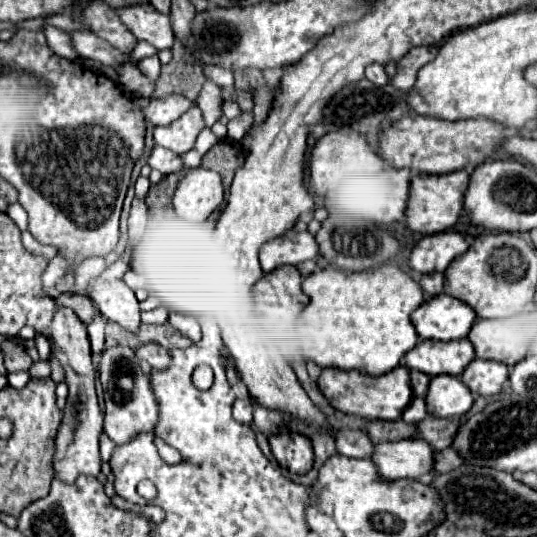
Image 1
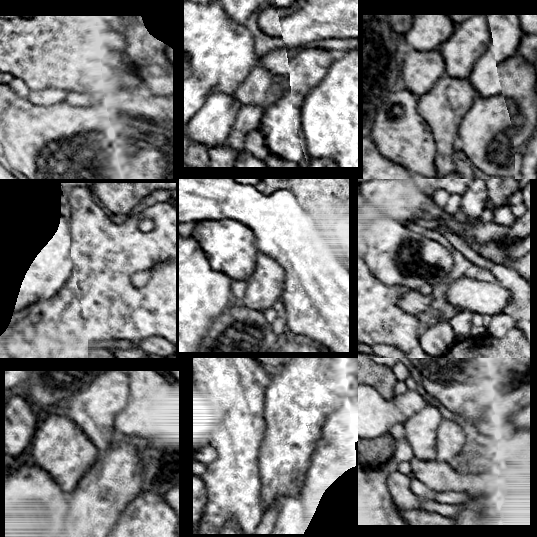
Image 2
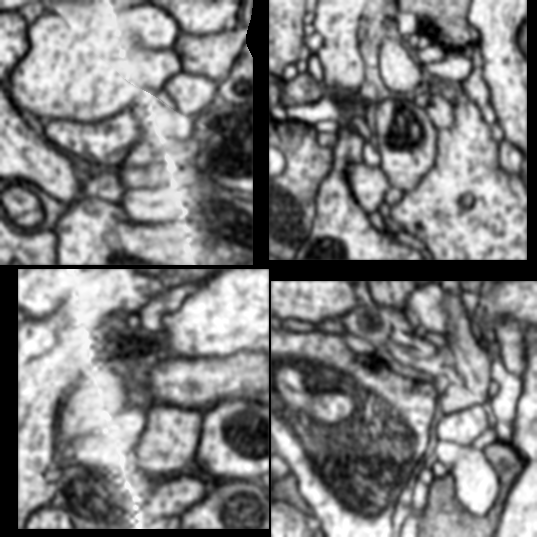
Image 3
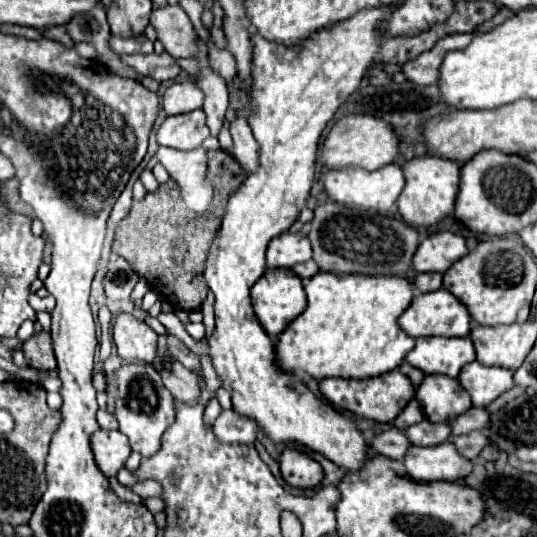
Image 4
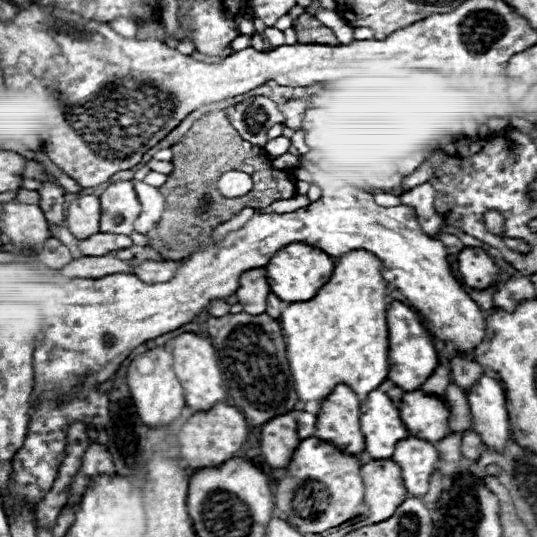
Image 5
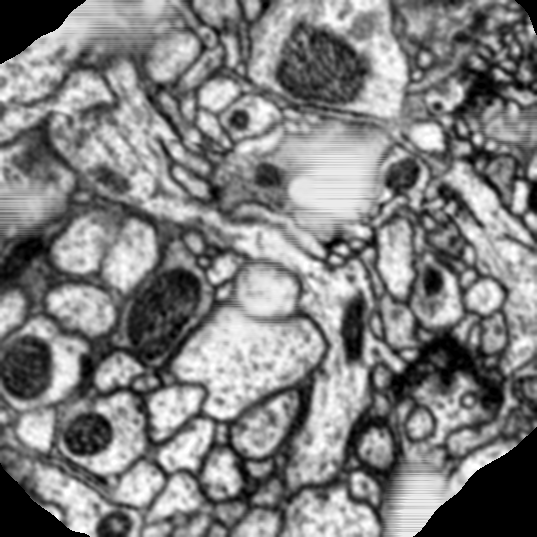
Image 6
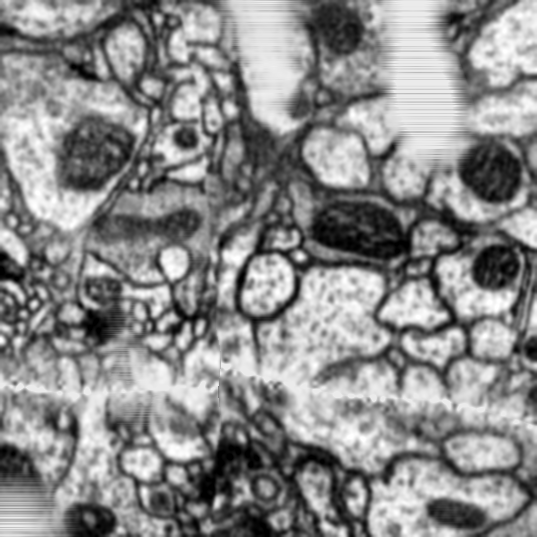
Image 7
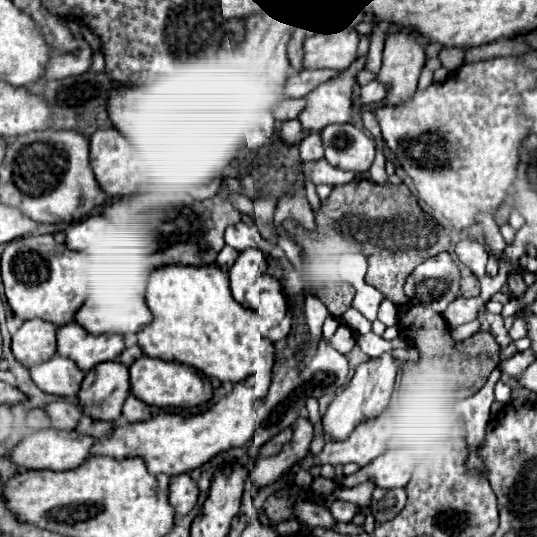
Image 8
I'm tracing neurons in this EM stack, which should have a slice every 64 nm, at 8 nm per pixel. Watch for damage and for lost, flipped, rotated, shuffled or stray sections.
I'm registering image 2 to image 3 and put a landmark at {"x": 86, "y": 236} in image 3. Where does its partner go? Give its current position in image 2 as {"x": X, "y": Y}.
{"x": 216, "y": 55}

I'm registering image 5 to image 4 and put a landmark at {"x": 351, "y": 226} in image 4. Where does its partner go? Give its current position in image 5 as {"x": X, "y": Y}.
{"x": 239, "y": 357}

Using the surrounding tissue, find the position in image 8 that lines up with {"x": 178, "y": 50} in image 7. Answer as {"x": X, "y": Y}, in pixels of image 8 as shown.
{"x": 350, "y": 53}

